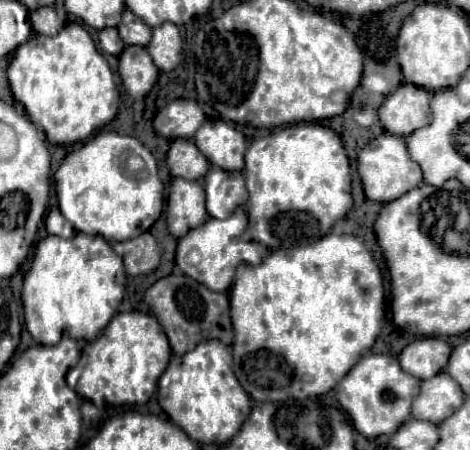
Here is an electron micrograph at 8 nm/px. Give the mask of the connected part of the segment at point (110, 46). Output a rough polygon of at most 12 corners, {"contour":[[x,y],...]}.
{"contour":[[103,28],[99,44],[103,52],[119,56],[125,48],[117,28]]}

